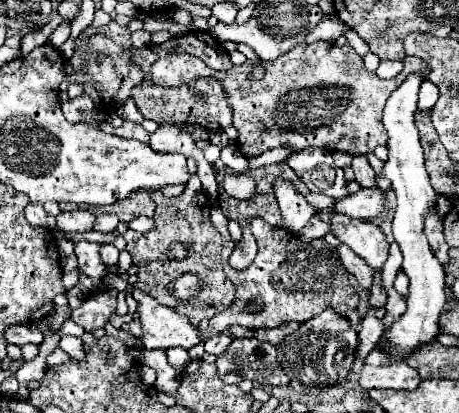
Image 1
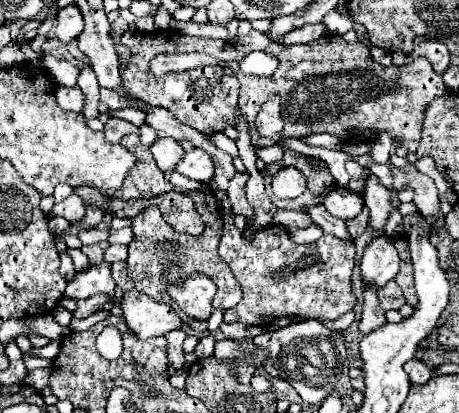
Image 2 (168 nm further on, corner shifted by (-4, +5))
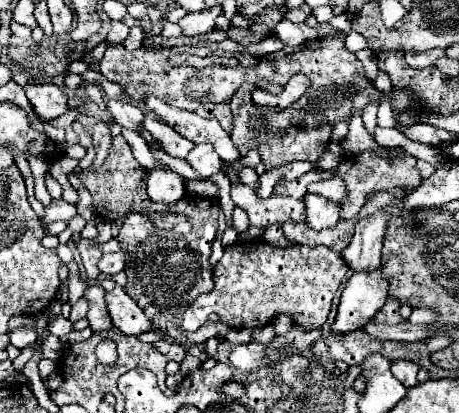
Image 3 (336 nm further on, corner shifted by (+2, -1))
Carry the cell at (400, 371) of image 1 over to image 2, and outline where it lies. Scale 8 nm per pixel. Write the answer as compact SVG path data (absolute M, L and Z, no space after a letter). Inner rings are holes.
M418 359L408 361L408 365L404 365L404 369L406 369L406 373L410 375L410 381L412 381L414 385L422 385L422 383L426 383L426 381L432 377L432 369L430 369L426 363L418 361Z

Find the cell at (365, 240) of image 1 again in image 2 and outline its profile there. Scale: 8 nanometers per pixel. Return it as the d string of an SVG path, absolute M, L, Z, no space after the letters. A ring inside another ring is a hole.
M378 237L372 239L372 243L364 251L364 257L360 261L360 279L362 283L384 287L388 281L396 277L398 267L400 259L392 239Z

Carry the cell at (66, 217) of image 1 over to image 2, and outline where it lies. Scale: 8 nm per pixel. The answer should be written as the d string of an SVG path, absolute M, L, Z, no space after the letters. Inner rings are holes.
M72 193L68 199L56 203L56 207L54 207L52 211L54 211L56 215L68 219L70 223L82 221L82 217L84 217L84 213L86 213L86 209L84 209L84 201L82 201L82 197L78 197L76 193Z

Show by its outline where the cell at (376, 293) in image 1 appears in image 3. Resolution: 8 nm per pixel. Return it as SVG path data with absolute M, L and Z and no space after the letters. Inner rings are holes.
M388 297L386 303L384 303L384 307L382 307L382 311L378 311L378 315L374 317L374 321L376 323L390 323L390 325L402 323L398 309L400 309L400 301L394 299L394 297Z

